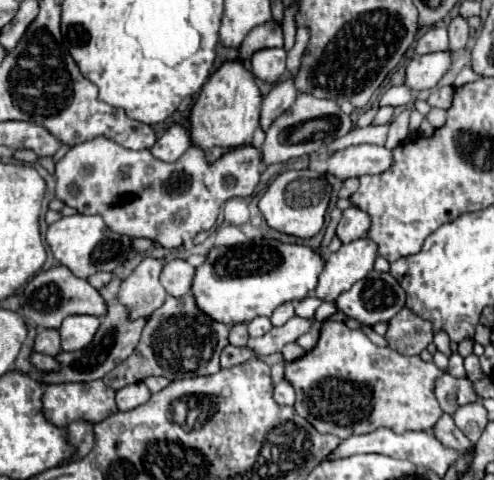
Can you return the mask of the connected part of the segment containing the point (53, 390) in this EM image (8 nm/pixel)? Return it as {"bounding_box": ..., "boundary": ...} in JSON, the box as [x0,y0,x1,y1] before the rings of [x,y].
{"bounding_box":[42,380,118,426],"boundary":[[[102,380],[94,382],[78,382],[78,384],[52,384],[44,388],[42,394],[42,412],[46,420],[54,422],[54,426],[68,426],[70,422],[84,420],[84,422],[102,422],[110,414],[118,412],[114,402],[114,390],[110,390]]]}

